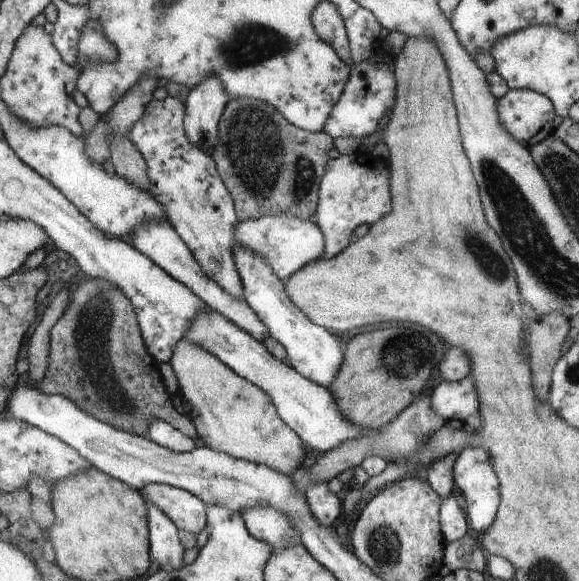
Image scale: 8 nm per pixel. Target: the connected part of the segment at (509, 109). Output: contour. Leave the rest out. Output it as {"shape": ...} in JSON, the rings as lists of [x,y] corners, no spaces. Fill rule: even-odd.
{"shape":[[[509,90],[503,97],[496,99],[498,116],[504,128],[522,145],[530,150],[536,143],[551,136],[555,127],[556,111],[545,95],[533,90]]]}

